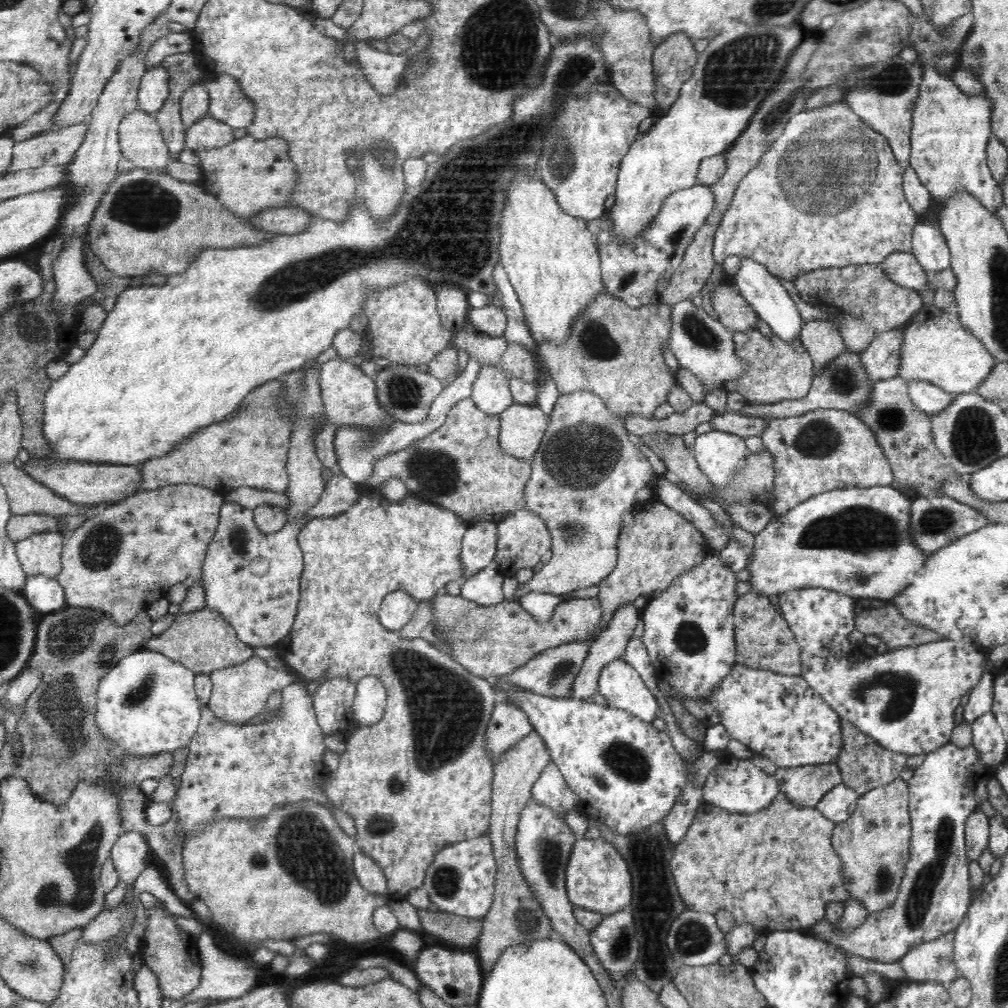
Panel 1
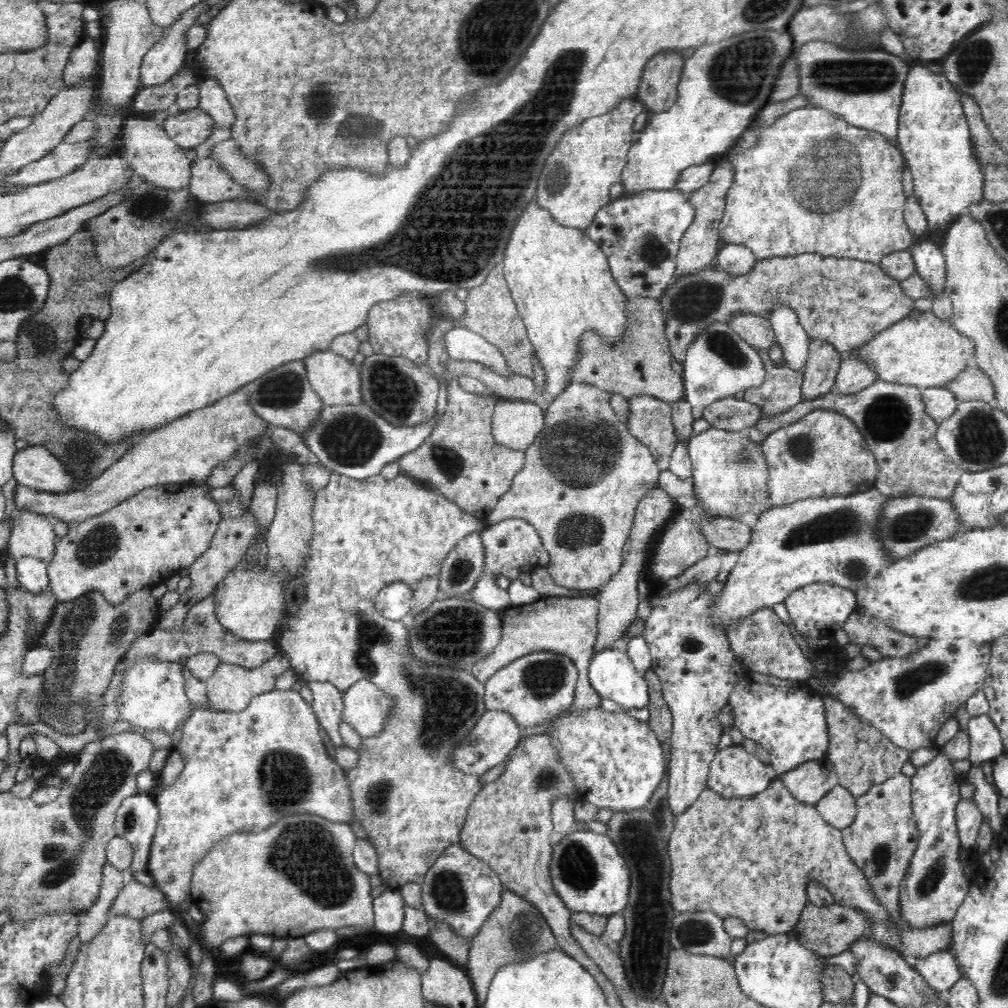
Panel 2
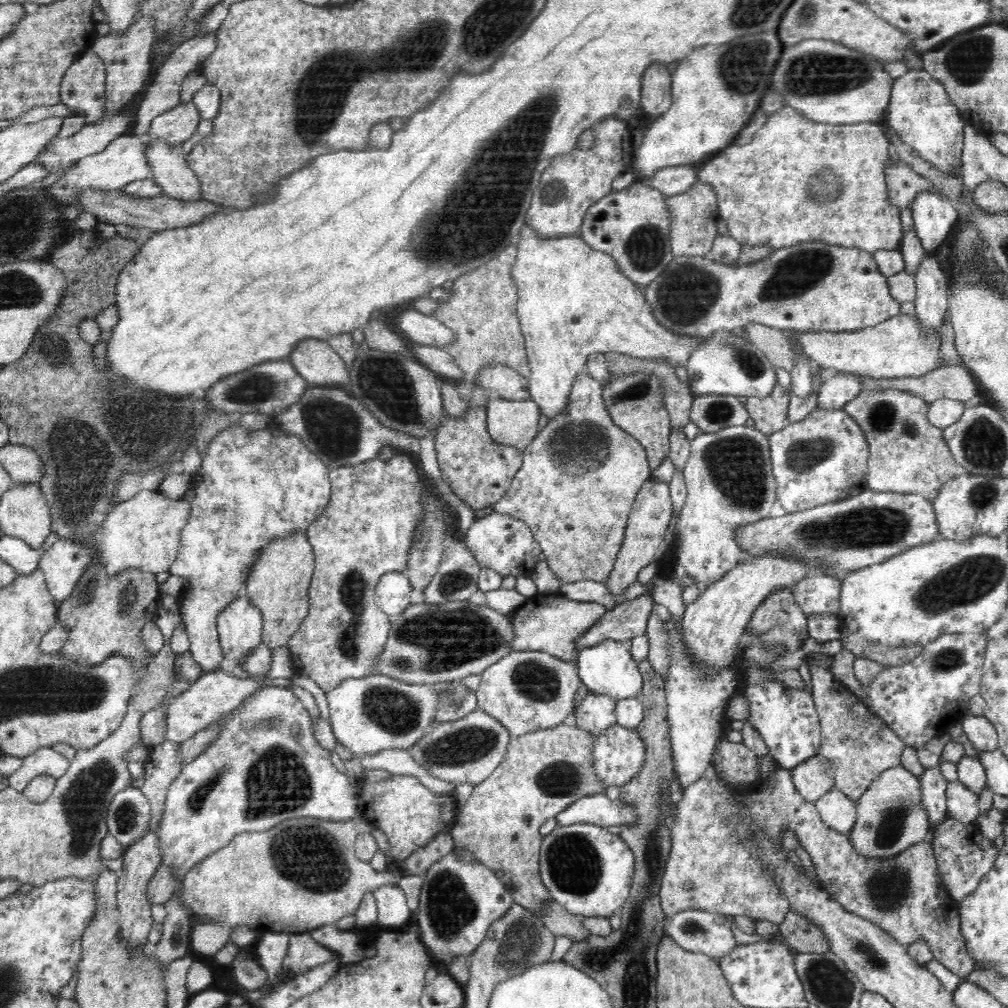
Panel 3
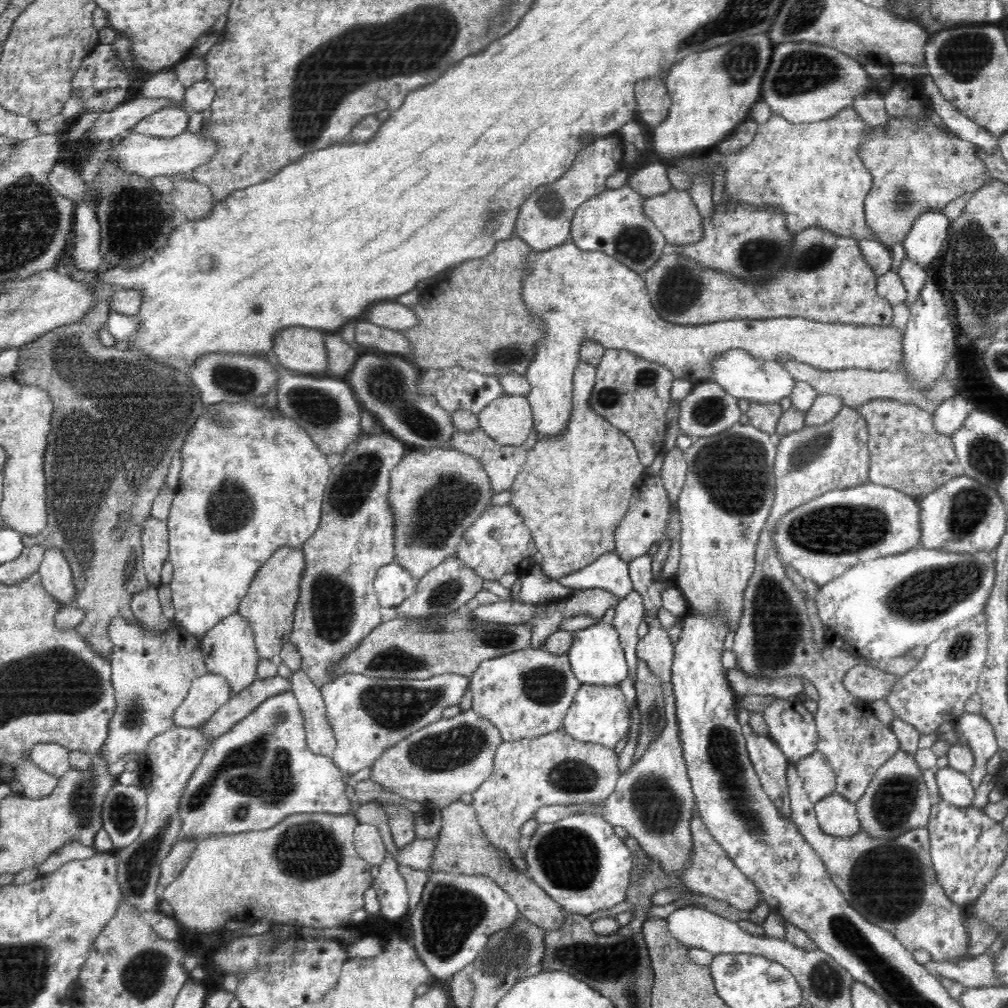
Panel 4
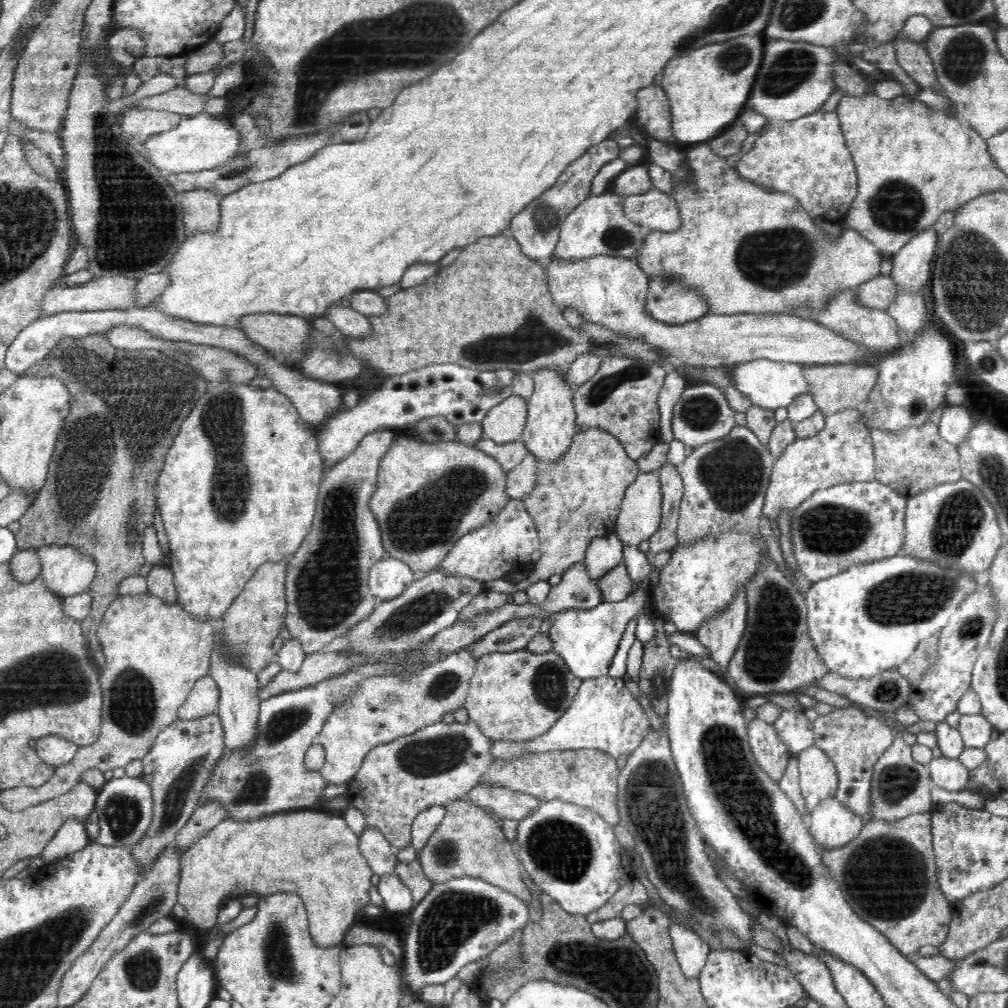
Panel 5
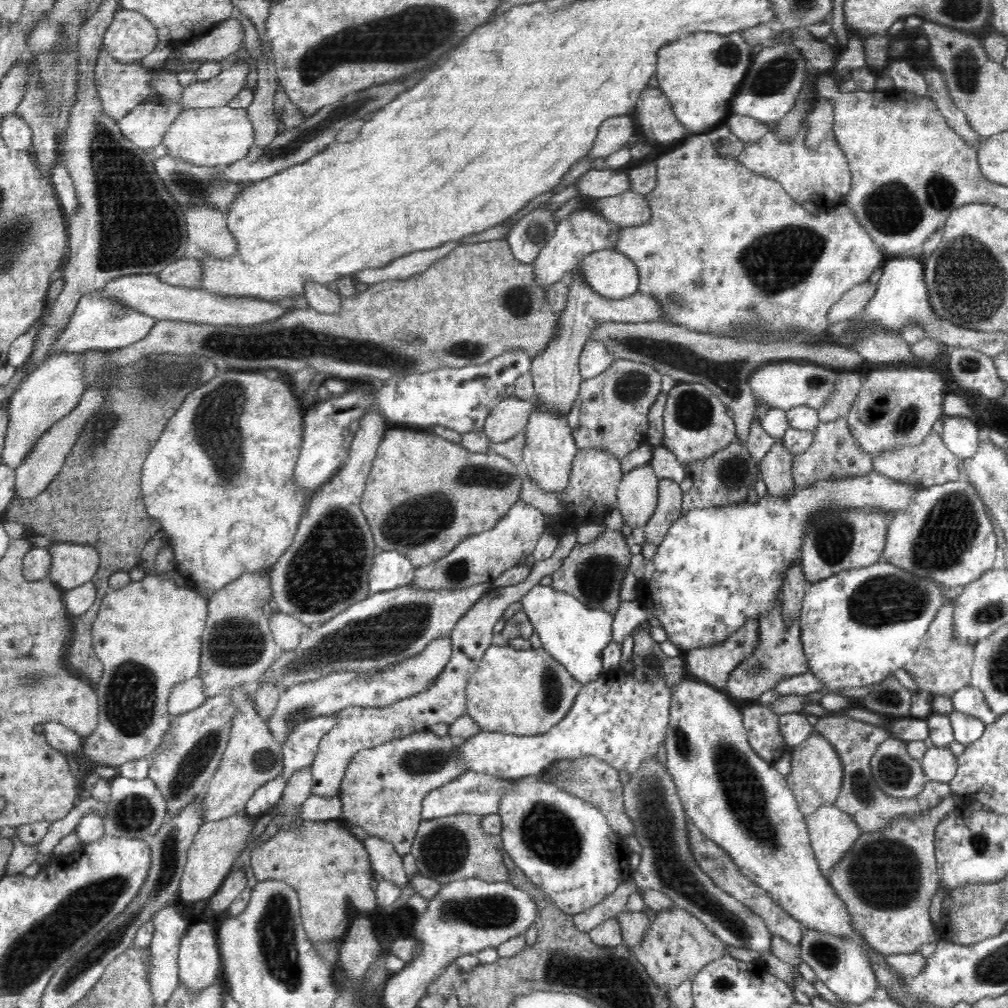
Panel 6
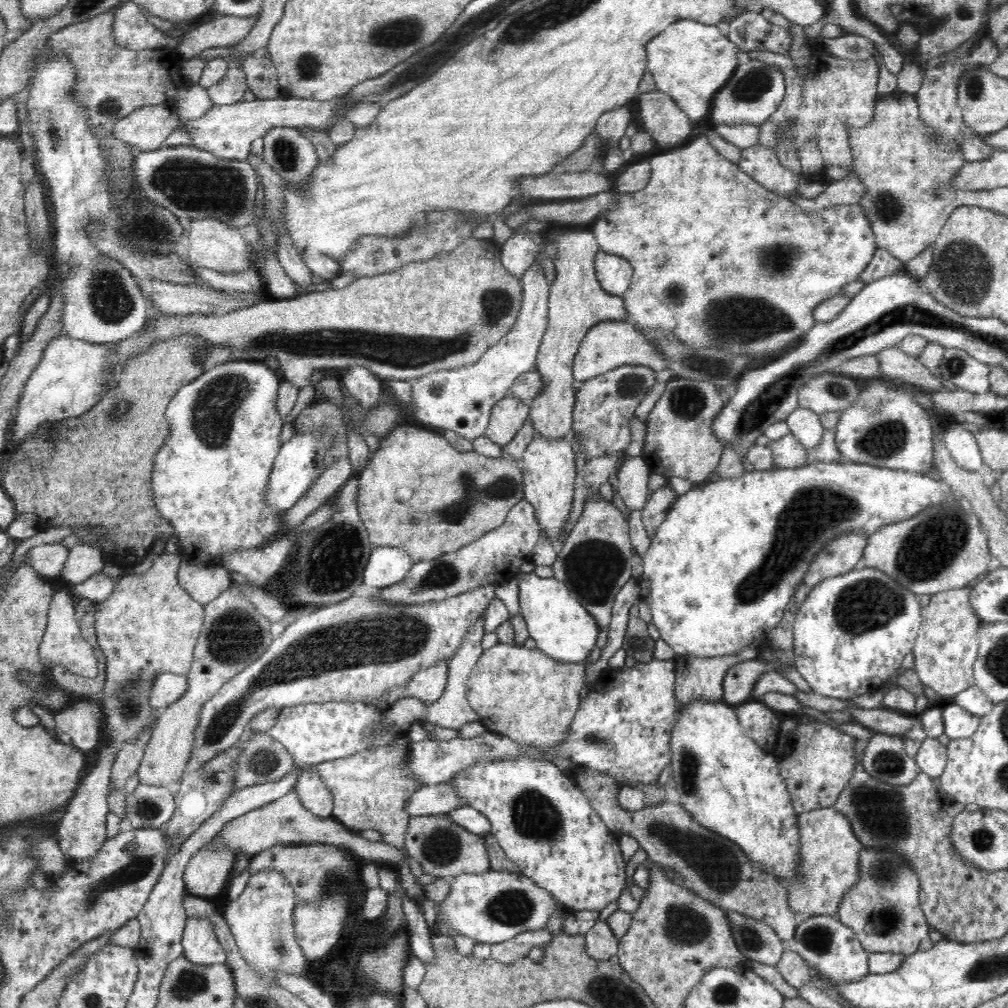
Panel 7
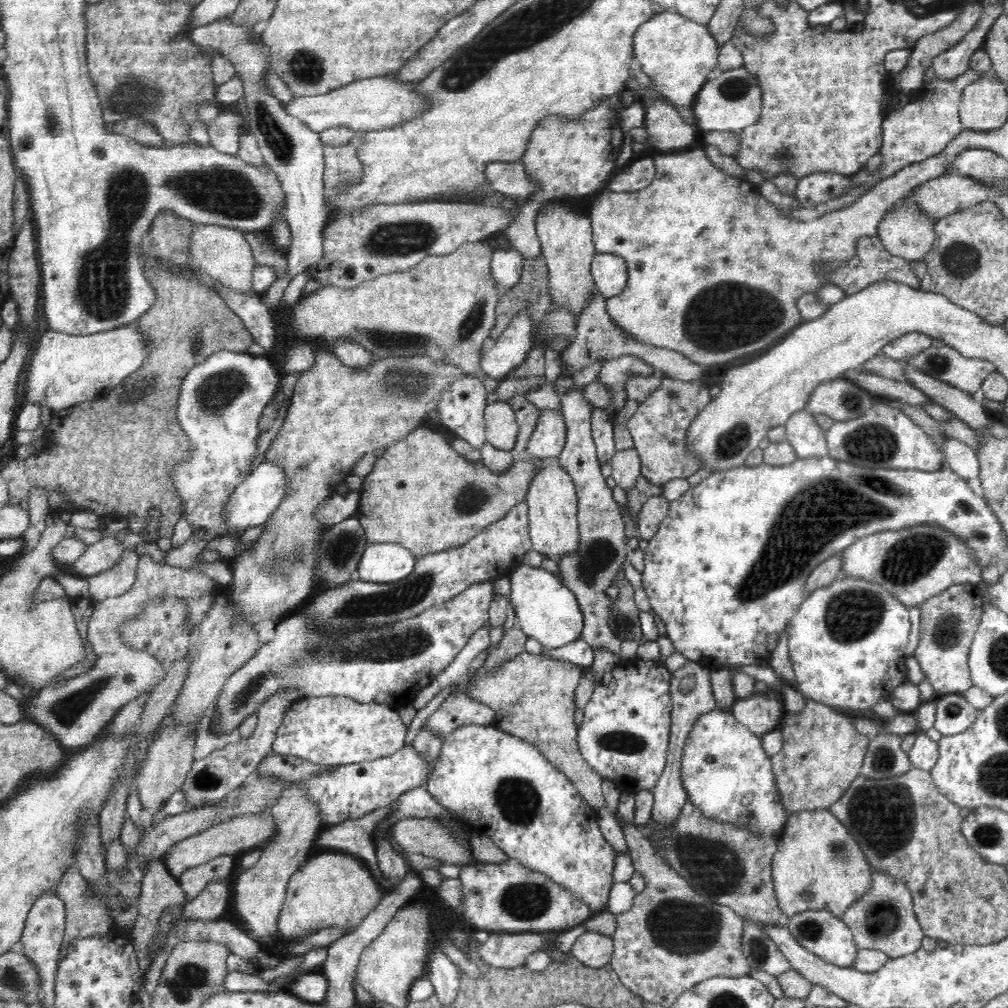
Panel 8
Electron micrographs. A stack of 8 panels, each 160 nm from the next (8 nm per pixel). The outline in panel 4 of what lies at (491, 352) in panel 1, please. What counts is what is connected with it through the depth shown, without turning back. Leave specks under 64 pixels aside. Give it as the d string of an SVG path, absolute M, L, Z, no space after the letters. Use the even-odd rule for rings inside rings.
M394 300L378 302L368 308L364 319L371 323L400 332L417 323L417 316L406 305L396 303Z

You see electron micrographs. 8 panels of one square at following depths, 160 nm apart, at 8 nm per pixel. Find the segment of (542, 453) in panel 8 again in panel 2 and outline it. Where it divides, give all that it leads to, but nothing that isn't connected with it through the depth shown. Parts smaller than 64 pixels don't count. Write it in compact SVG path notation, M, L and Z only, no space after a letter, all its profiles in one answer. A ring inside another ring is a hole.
M804 254L800 257L786 257L772 261L754 263L753 269L746 274L734 276L716 267L708 267L686 278L676 278L667 286L666 292L657 298L662 303L663 314L667 317L666 333L675 360L682 363L686 353L684 346L692 342L692 334L697 334L708 323L726 322L733 313L750 311L762 318L774 303L786 303L799 317L800 324L811 339L829 342L836 350L848 355L848 352L869 342L881 330L890 328L894 323L906 318L915 308L915 299L910 298L899 281L888 276L878 263L851 260L850 258L824 258L817 254Z

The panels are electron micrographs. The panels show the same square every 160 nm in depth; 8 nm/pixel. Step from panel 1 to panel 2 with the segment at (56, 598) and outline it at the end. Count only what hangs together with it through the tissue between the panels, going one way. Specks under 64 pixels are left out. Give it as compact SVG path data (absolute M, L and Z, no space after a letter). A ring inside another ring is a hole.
M32 557L16 560L15 567L19 584L26 588L30 594L48 594L51 592L47 563Z

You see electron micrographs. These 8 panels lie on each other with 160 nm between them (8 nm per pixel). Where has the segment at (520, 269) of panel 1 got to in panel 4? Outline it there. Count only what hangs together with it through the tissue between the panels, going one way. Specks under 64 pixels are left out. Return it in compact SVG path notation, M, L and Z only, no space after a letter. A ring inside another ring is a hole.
M568 240L566 243L561 243L560 246L549 247L546 251L533 251L526 256L526 260L523 261L523 279L521 280L521 300L524 300L525 310L528 314L531 314L539 324L541 324L541 332L546 332L543 337L537 340L536 347L533 350L532 362L529 363L528 370L525 377L529 380L531 386L530 392L527 394L529 405L532 409L533 416L533 430L538 434L538 438L549 437L550 435L557 435L560 431L564 430L568 426L568 420L572 414L572 400L573 400L573 376L575 368L581 361L579 350L580 345L586 339L592 339L604 346L604 348L612 349L628 349L628 352L636 353L642 358L649 360L650 362L657 362L662 366L672 371L675 378L684 378L689 380L694 385L698 382L704 382L709 374L709 368L711 364L709 362L717 358L718 355L724 354L726 350L734 350L734 348L748 351L750 354L755 355L756 358L764 358L772 361L780 359L795 359L798 362L814 366L820 370L835 371L840 369L870 369L876 372L882 372L883 370L898 370L899 366L904 362L904 346L903 346L903 331L900 327L896 327L891 323L888 326L876 326L876 325L841 325L840 323L825 323L818 321L809 321L800 317L782 317L771 318L770 320L738 320L738 321L716 321L705 325L698 326L682 326L675 325L666 322L655 311L655 308L651 305L651 299L649 298L649 292L646 288L646 281L642 277L641 273L630 270L627 266L624 266L621 262L616 261L614 258L607 256L599 251L584 251L580 247L576 246L574 242Z

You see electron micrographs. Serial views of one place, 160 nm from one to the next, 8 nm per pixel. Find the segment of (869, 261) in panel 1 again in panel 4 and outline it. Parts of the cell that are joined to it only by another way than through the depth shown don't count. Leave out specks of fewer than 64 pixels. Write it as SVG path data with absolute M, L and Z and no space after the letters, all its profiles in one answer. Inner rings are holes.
M853 109L820 122L792 123L773 115L758 127L752 142L736 154L709 154L695 173L669 167L667 177L674 189L688 190L698 174L712 180L712 168L721 163L725 168L723 198L729 204L775 210L783 214L785 228L792 234L818 227L833 236L850 237L858 242L880 240L867 227L864 214L864 199L870 193L872 175L863 165L860 144L868 140L870 127Z

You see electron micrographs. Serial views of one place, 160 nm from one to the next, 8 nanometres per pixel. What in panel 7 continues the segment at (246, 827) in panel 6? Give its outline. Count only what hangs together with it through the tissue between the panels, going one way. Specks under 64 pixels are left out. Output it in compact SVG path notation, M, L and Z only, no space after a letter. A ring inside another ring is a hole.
M200 848L185 866L183 879L188 894L210 899L226 891L234 864L234 854L228 850L208 852Z

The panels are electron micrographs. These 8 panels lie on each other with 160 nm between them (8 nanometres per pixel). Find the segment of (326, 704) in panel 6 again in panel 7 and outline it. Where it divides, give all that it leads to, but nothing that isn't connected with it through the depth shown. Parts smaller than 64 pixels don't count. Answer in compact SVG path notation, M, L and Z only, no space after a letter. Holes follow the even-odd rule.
M449 658L438 659L436 663L422 667L402 685L388 687L379 697L368 699L365 704L384 710L388 705L404 697L414 697L422 702L436 702L444 692L449 672Z

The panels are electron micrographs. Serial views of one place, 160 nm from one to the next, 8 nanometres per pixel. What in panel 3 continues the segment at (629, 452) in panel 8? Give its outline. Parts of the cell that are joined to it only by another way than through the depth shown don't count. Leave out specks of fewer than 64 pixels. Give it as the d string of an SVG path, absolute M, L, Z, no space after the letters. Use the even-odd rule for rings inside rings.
M650 480L636 496L631 516L628 518L627 537L624 537L615 566L605 582L608 591L616 599L614 608L626 603L628 589L637 581L640 570L651 562L656 562L662 551L666 549L664 540L666 540L666 532L673 516L671 503L670 488L666 482Z

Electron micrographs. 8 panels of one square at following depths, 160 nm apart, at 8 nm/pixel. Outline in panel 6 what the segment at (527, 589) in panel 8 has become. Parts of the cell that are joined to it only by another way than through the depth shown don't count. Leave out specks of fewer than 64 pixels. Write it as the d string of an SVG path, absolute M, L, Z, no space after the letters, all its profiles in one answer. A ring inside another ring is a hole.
M551 585L534 586L520 602L542 642L542 648L561 662L580 684L592 682L601 675L604 671L602 650L612 641L612 611L586 606L570 594L555 590Z

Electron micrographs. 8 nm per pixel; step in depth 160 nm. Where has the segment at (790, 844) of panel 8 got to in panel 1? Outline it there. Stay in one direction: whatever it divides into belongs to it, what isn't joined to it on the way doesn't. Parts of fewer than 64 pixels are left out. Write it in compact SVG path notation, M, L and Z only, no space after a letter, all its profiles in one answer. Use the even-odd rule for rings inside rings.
M844 784L833 786L815 806L826 818L835 823L848 820L853 810L856 808L860 795Z

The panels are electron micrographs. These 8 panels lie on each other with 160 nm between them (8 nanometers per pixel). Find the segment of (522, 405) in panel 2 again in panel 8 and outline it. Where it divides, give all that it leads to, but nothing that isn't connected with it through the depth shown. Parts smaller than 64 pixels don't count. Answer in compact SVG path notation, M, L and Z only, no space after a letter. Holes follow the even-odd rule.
M496 401L487 406L484 414L487 442L496 448L511 451L519 434L513 407L507 401Z

